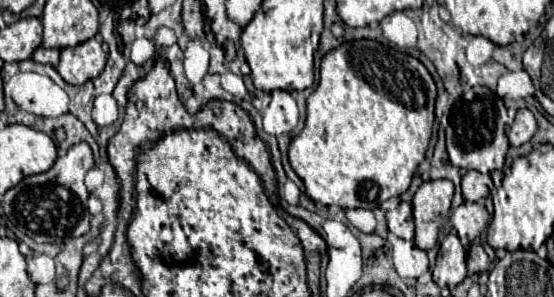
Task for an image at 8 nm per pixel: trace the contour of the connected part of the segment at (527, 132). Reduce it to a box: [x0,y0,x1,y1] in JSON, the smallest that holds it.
[509,109,537,147]

